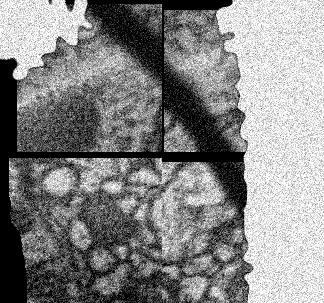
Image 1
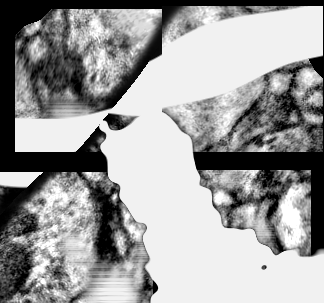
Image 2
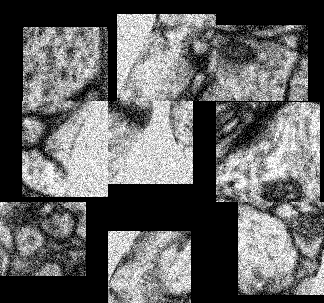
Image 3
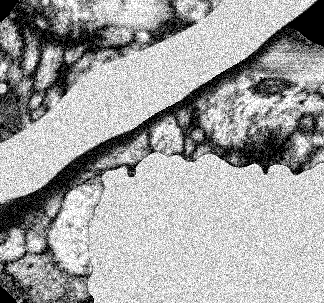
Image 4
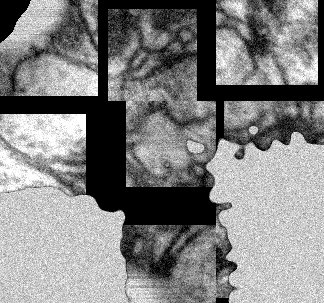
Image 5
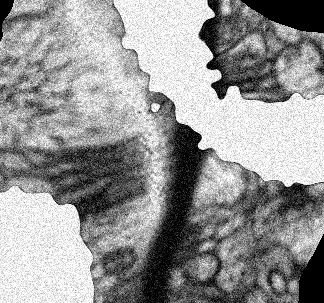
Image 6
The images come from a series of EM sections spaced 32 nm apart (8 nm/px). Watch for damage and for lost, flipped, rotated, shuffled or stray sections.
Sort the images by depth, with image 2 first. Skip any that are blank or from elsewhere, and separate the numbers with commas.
2, 3, 4, 5, 6, 1

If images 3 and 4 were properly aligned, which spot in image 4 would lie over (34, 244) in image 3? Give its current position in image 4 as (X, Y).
(191, 3)

